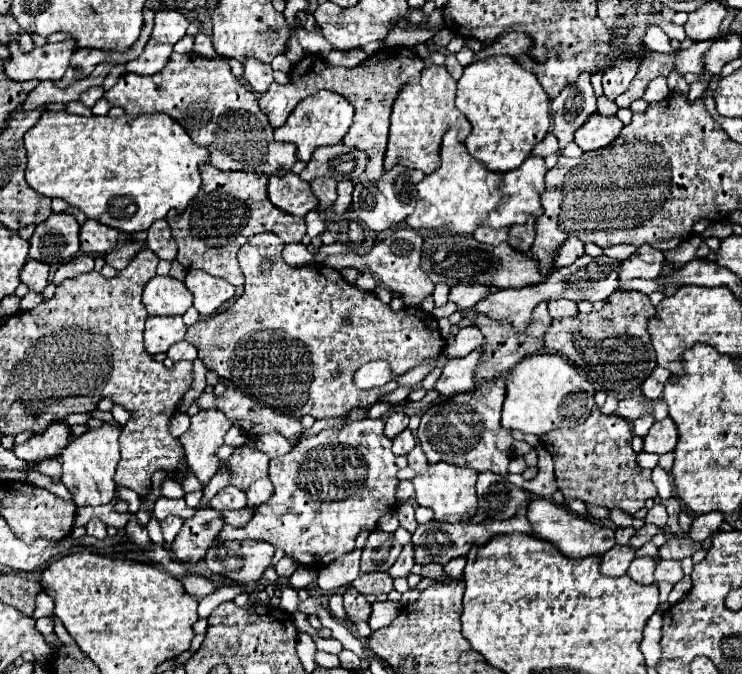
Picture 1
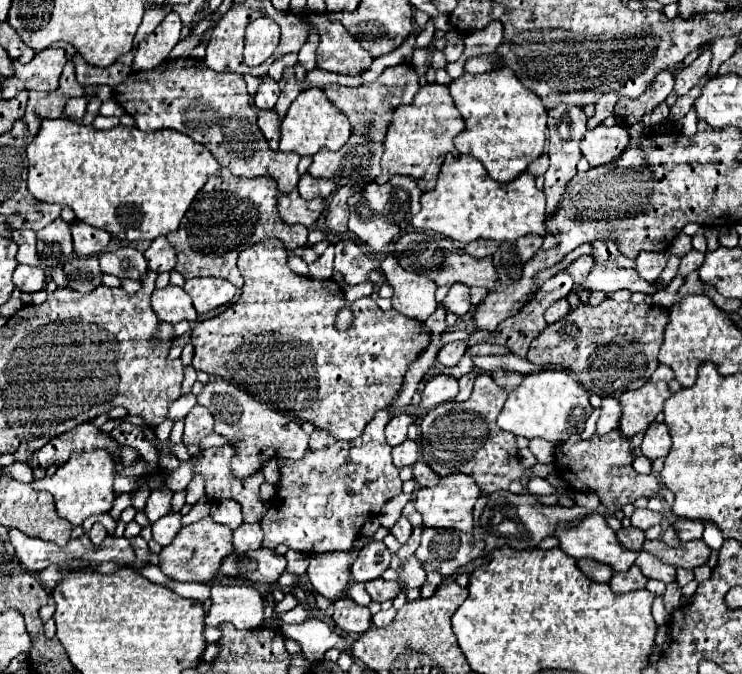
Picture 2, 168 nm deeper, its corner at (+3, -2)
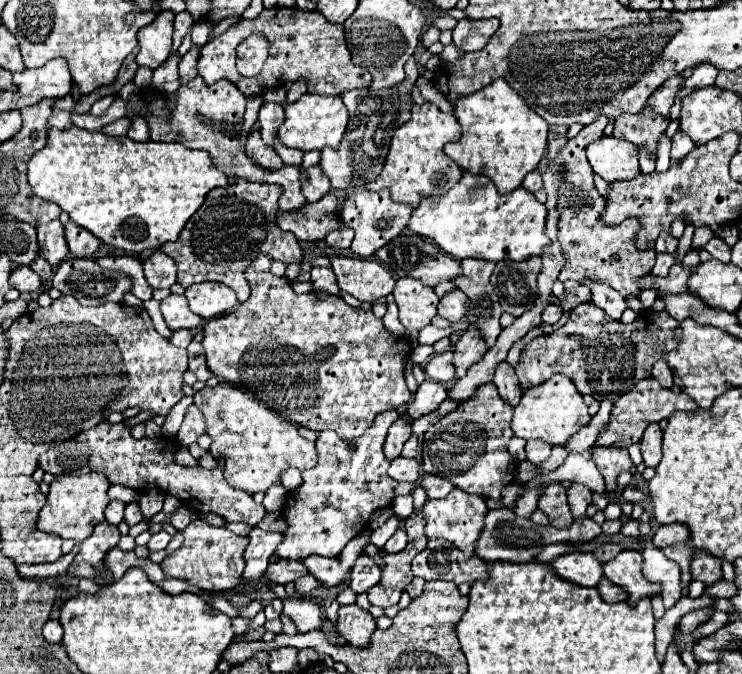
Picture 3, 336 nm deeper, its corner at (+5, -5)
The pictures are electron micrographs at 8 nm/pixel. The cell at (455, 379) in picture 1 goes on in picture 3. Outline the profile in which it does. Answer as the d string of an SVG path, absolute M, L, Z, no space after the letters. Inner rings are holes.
M423 381L417 389L417 393L413 395L413 403L407 405L407 413L409 417L417 419L425 413L431 413L435 411L443 401L447 399L447 389L443 383L437 383L437 381Z

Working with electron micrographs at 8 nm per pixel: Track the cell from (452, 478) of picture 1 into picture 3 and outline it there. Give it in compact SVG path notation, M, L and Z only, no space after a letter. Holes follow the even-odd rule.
M453 487L455 491L451 491L447 497L443 499L427 499L427 503L423 505L423 517L425 517L425 535L429 539L437 537L437 539L445 539L455 543L455 547L459 547L461 551L465 551L467 555L473 555L475 543L479 539L479 533L483 529L483 519L487 513L487 505L485 499L479 495L469 495L465 491L461 491L459 487Z

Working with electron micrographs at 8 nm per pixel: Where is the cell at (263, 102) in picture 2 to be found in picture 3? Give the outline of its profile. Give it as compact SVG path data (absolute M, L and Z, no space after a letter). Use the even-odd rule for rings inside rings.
M263 103L259 109L259 125L263 141L267 145L273 145L273 137L277 135L281 123L283 123L283 107L279 103Z

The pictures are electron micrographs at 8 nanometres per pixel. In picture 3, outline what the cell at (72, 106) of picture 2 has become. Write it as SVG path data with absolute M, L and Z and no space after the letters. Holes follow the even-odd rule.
M55 109L51 119L47 121L47 129L51 127L57 127L57 129L69 129L73 123L71 123L71 113L69 111L59 111Z

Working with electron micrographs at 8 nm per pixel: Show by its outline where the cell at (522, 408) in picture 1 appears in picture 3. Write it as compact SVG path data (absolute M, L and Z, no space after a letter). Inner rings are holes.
M553 375L541 385L523 391L523 397L513 413L511 429L521 439L541 439L549 445L565 445L589 421L591 415L587 413L587 405L571 379L567 379L565 375Z

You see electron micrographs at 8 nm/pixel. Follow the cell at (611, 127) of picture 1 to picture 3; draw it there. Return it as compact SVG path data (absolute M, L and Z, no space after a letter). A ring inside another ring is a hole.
M615 135L601 137L587 145L589 165L597 175L601 175L607 183L619 179L633 179L639 175L637 147L631 141L619 139Z

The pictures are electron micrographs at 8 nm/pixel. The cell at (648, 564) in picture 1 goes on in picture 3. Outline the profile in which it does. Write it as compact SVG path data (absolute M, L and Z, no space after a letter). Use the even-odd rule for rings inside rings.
M601 579L599 585L597 585L601 597L607 601L607 603L617 603L617 601L627 601L629 599L629 593L623 589L623 587L617 587L615 583L611 583L609 579Z

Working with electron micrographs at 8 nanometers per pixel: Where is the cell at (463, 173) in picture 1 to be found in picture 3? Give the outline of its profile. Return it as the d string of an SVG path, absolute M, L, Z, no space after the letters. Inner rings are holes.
M463 171L459 183L445 195L423 201L413 211L407 227L415 235L433 239L445 253L455 259L475 257L491 259L497 263L503 259L523 261L531 255L541 255L543 249L551 243L545 235L545 217L545 205L539 203L525 187L519 187L507 195L499 195L491 179Z

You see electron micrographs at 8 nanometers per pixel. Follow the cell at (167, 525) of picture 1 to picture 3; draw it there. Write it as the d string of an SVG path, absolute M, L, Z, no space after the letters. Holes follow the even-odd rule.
M159 531L159 533L155 533L151 537L151 541L147 543L147 547L149 547L149 551L161 551L161 549L167 547L169 539L171 539L171 535L167 531Z

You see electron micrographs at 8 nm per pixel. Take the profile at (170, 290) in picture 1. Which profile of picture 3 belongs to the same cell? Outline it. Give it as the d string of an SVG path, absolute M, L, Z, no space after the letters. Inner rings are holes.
M169 295L165 297L161 303L161 313L163 313L163 319L167 323L169 329L177 331L177 329L195 329L195 327L201 327L203 319L199 319L195 313L191 313L191 309L187 307L187 299L185 295Z

